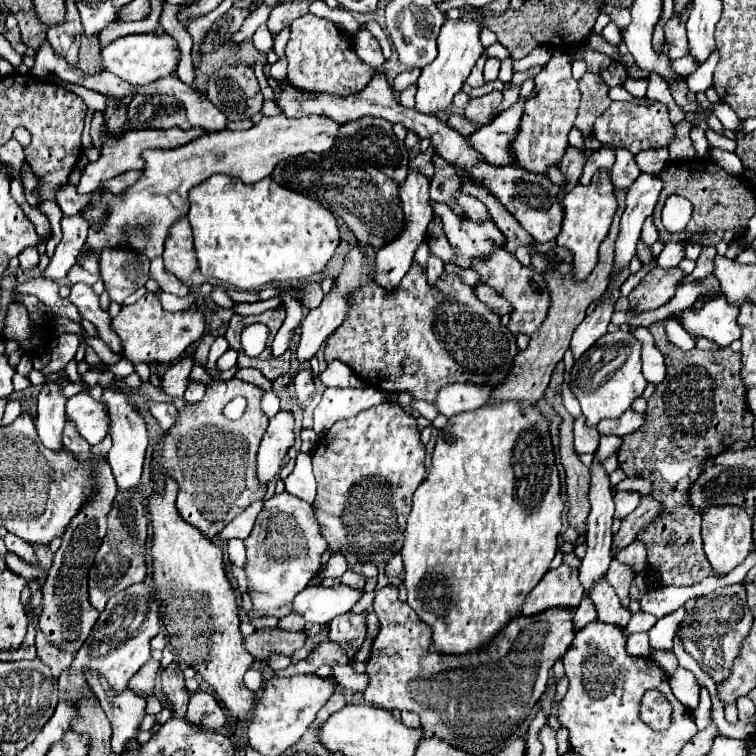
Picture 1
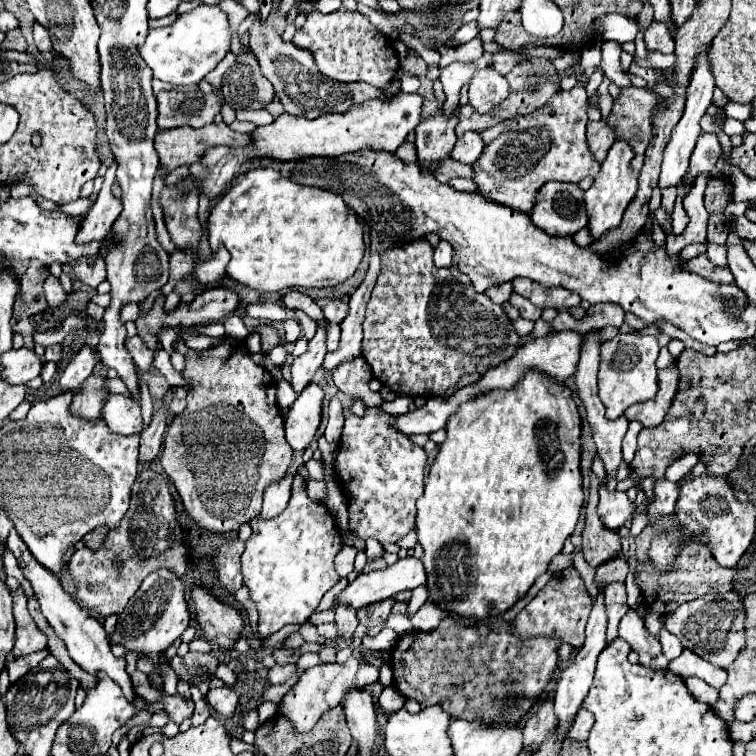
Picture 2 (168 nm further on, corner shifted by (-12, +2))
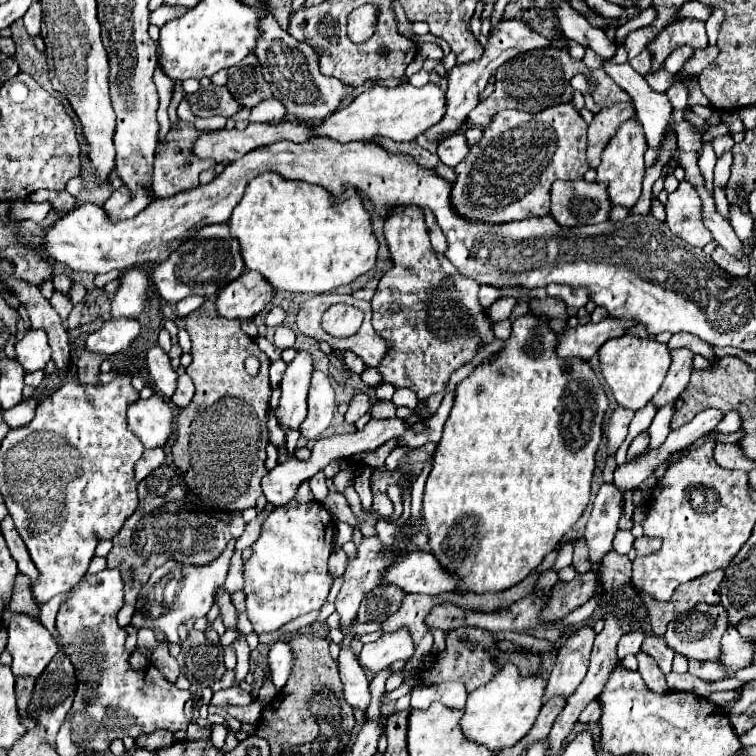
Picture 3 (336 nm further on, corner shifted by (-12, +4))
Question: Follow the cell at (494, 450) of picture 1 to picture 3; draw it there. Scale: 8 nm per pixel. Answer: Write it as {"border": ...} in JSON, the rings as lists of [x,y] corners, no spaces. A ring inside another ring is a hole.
{"border":[[[528,311],[526,315],[512,321],[512,333],[506,339],[506,343],[500,347],[498,355],[490,359],[488,363],[474,367],[474,371],[456,385],[454,405],[444,425],[442,439],[434,453],[432,471],[426,481],[422,513],[424,513],[424,525],[428,529],[428,537],[430,537],[428,543],[432,547],[432,555],[436,555],[436,559],[440,559],[440,563],[444,563],[448,571],[460,571],[460,575],[464,575],[464,583],[458,589],[468,589],[472,593],[496,593],[496,591],[504,591],[520,583],[542,563],[542,559],[552,551],[552,547],[560,543],[562,535],[566,535],[572,529],[572,525],[578,521],[578,517],[584,513],[588,505],[590,481],[596,467],[594,455],[602,441],[602,421],[604,421],[606,411],[610,409],[610,401],[606,397],[602,381],[598,379],[590,363],[578,357],[572,357],[572,359],[558,357],[556,345],[558,345],[558,337],[548,327],[548,319],[542,315],[536,315],[534,311]]]}

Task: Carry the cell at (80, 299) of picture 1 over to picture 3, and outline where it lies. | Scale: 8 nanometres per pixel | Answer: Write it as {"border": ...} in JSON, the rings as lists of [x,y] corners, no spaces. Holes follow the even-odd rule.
{"border":[[[156,345],[148,351],[146,355],[146,363],[148,363],[148,373],[152,377],[152,381],[158,387],[158,393],[164,397],[172,397],[176,391],[176,383],[178,383],[178,375],[170,365],[170,357]]]}

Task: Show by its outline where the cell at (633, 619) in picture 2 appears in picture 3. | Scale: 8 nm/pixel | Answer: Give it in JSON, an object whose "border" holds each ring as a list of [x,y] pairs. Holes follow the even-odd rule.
{"border":[[[638,653],[636,657],[638,657],[638,663],[640,663],[638,673],[642,675],[646,687],[648,687],[650,691],[654,691],[654,693],[660,693],[660,695],[662,695],[662,693],[668,693],[668,685],[666,685],[666,681],[664,681],[664,673],[658,669],[656,661],[654,661],[652,657],[644,655],[644,653]]]}

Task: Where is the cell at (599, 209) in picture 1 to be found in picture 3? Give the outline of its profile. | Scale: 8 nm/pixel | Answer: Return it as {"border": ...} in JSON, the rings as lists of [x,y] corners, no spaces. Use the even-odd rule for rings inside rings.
{"border":[[[638,119],[624,121],[618,131],[610,137],[608,145],[602,151],[602,163],[598,165],[598,179],[600,183],[608,185],[608,195],[612,205],[634,207],[640,193],[642,193],[642,177],[644,177],[644,153],[648,145],[644,139],[644,131]]]}

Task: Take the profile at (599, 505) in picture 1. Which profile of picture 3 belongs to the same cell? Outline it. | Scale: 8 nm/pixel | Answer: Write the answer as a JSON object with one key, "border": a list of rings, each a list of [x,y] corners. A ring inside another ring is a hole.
{"border":[[[616,407],[610,415],[610,421],[608,421],[608,431],[606,431],[606,437],[608,437],[608,453],[614,455],[616,449],[624,443],[626,435],[628,435],[628,425],[634,417],[634,411],[628,411],[624,407]]]}

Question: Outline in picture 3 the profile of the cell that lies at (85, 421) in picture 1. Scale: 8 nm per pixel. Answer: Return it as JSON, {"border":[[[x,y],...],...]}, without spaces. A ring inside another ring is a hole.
{"border":[[[152,395],[146,401],[140,399],[128,407],[128,427],[146,449],[164,447],[168,443],[174,433],[172,417],[170,405],[160,395]]]}

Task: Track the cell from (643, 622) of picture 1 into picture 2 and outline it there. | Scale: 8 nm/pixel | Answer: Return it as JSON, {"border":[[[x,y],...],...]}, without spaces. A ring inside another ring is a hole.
{"border":[[[662,629],[660,635],[658,635],[658,639],[660,639],[660,645],[662,645],[662,649],[664,649],[664,655],[670,657],[670,661],[676,659],[676,657],[682,653],[682,645],[680,645],[678,637],[672,635],[668,629]]]}

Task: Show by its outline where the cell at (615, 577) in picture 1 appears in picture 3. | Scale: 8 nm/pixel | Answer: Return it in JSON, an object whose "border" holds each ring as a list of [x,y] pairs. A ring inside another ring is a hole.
{"border":[[[610,613],[610,615],[606,617],[606,621],[604,621],[602,633],[596,637],[596,643],[594,643],[594,649],[592,649],[592,655],[590,655],[588,673],[586,673],[584,681],[582,681],[582,683],[578,685],[578,689],[568,697],[566,707],[564,707],[562,713],[556,717],[556,723],[554,723],[554,727],[552,727],[550,735],[548,735],[548,741],[550,741],[550,747],[552,747],[552,755],[556,755],[556,753],[562,749],[564,739],[568,737],[570,729],[572,729],[574,723],[578,721],[578,715],[584,711],[584,707],[586,707],[590,701],[594,701],[594,699],[602,693],[602,689],[604,689],[604,685],[606,685],[606,681],[608,681],[608,677],[610,677],[610,673],[614,671],[614,667],[616,667],[616,663],[618,663],[618,657],[616,657],[616,645],[618,645],[618,641],[620,641],[620,637],[622,637],[620,619],[616,619],[616,615]]]}

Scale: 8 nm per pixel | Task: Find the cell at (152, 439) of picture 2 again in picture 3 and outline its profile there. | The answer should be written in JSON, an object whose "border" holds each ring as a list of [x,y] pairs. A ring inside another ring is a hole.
{"border":[[[152,449],[152,451],[144,451],[144,455],[138,459],[138,463],[134,465],[134,475],[136,481],[140,483],[144,477],[148,477],[156,467],[160,467],[164,463],[164,449]]]}

